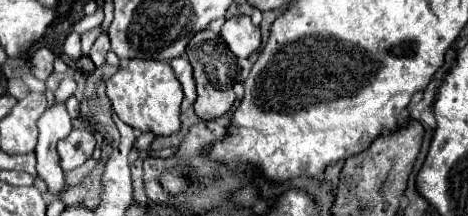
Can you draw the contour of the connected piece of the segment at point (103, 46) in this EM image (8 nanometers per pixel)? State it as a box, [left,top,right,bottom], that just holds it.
[89,34,109,68]

